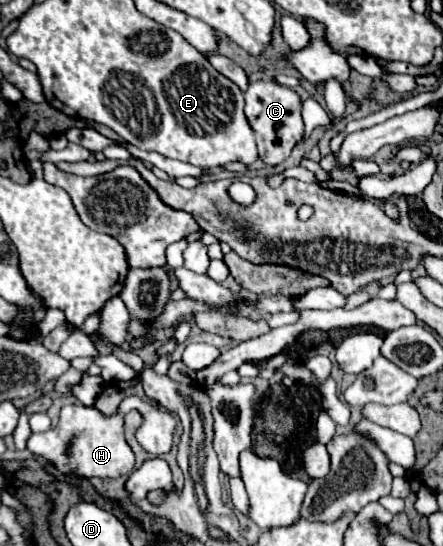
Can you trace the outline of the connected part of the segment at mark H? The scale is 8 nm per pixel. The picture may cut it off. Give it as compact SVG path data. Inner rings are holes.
M68 405L60 415L58 427L44 433L30 435L28 451L54 463L62 473L74 471L78 477L118 477L130 473L134 467L134 453L124 439L122 417L124 417L124 409L118 409L116 417L106 419L94 407ZM68 445L72 445L70 457L64 455L64 449Z

